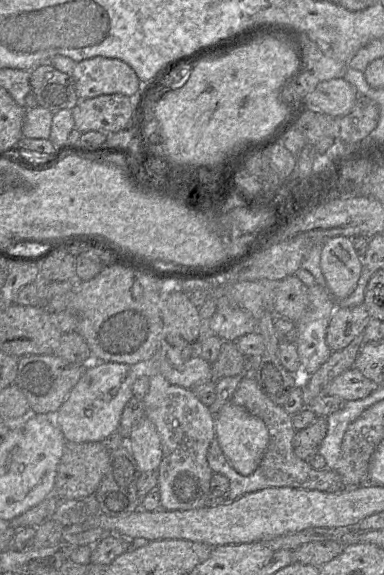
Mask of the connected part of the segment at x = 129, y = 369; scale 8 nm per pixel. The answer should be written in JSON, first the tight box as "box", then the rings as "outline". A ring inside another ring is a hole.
{"box":[54,361,143,442],"outline":[[[92,361],[54,416],[67,442],[101,442],[115,432],[126,403],[133,395],[132,385],[143,367],[117,362]]]}

